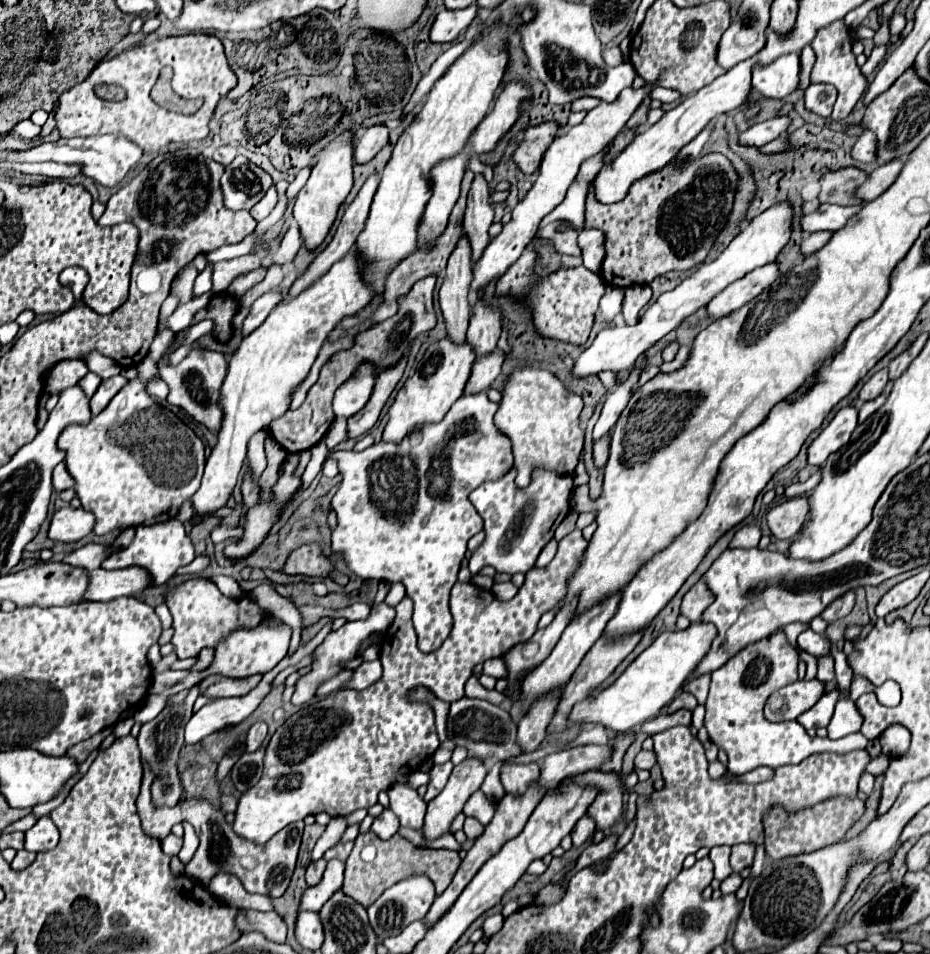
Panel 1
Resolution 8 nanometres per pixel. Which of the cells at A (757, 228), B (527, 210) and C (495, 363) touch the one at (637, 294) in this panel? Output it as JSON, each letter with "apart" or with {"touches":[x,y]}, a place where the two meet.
{"A":{"touches":[634,323]},"B":"apart","C":"apart"}

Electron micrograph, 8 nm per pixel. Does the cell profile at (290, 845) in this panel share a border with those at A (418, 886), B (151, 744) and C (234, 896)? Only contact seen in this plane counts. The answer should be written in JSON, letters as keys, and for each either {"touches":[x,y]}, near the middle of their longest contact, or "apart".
{"A":"apart","B":{"touches":[151,786]},"C":{"touches":[243,885]}}

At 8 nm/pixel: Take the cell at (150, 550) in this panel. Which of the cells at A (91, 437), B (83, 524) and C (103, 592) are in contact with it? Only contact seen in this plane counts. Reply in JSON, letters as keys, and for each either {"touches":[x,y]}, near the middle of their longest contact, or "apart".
{"A":{"touches":[154,523]},"B":"apart","C":{"touches":[130,567]}}

